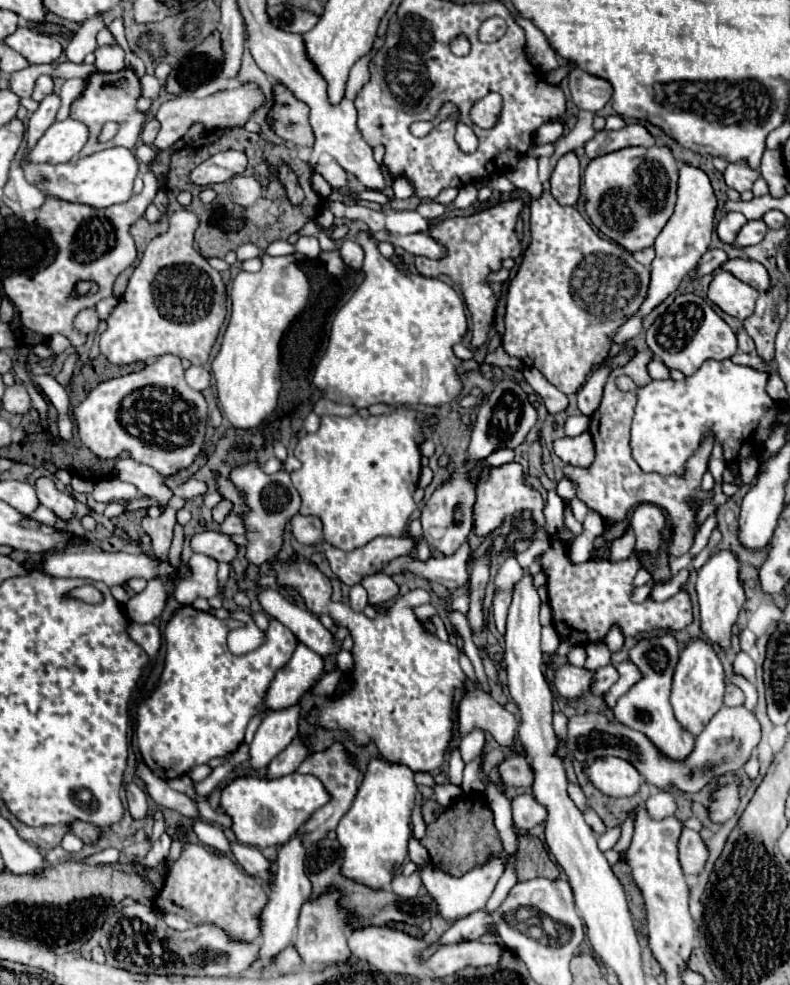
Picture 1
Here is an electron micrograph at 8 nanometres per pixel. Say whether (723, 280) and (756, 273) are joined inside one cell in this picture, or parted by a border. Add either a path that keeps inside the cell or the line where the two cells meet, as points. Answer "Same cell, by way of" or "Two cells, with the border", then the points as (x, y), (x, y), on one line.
Two cells, with the border (720, 270), (730, 271), (737, 279), (754, 287), (761, 295)

